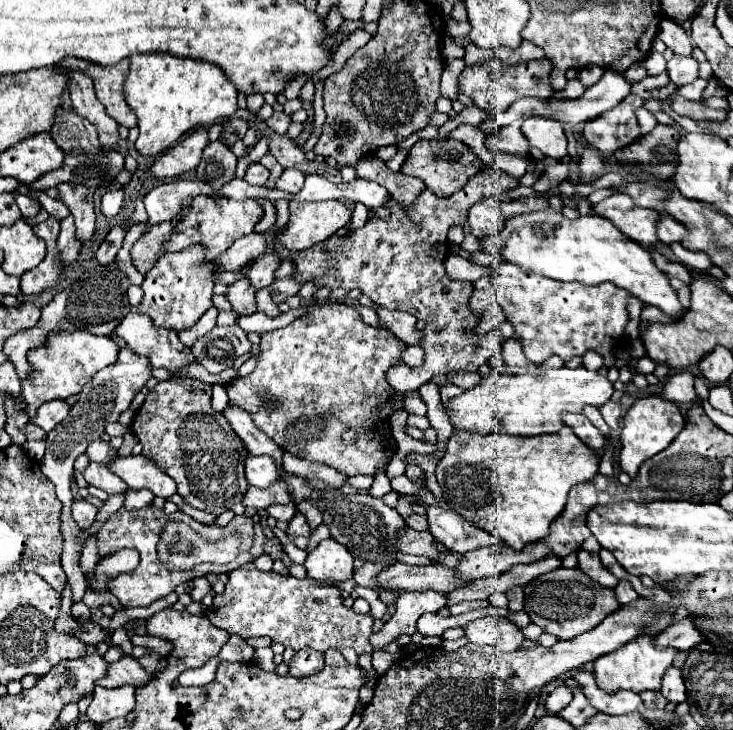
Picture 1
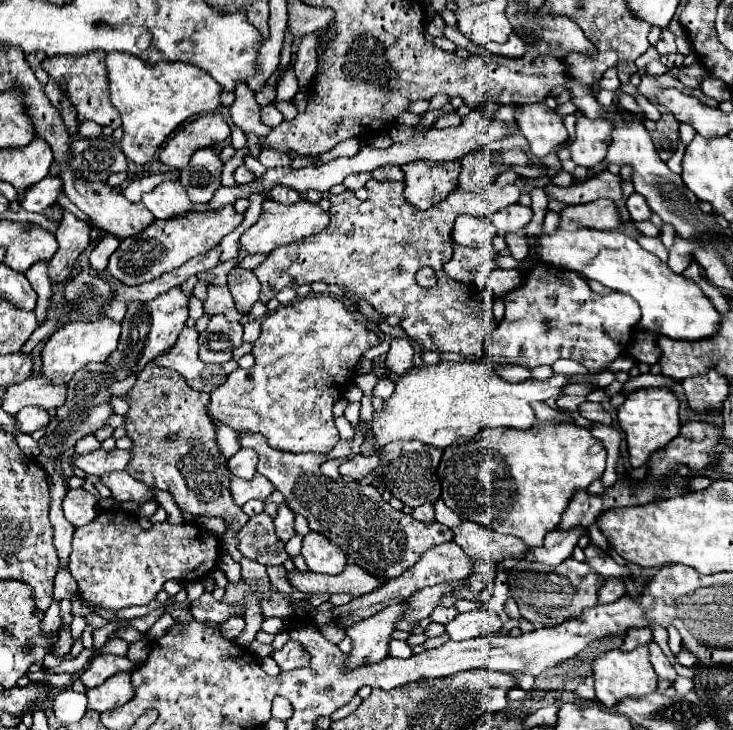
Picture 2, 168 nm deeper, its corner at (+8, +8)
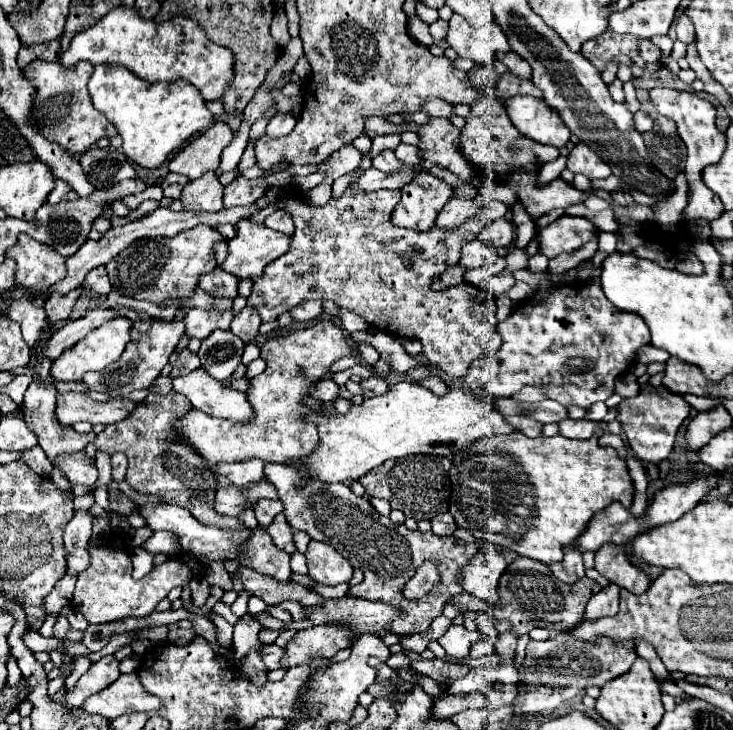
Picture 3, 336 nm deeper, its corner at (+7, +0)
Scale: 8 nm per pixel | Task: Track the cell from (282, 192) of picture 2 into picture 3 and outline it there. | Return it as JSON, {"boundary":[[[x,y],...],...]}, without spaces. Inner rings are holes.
{"boundary":[[[276,209],[272,215],[266,217],[264,221],[270,229],[276,229],[276,231],[282,231],[286,235],[292,235],[294,233],[294,223],[292,223],[292,217],[284,211],[284,209]]]}

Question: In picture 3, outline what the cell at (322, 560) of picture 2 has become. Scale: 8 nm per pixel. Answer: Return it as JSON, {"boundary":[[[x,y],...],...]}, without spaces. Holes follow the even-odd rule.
{"boundary":[[[310,541],[308,551],[308,575],[322,585],[346,583],[352,577],[352,565],[328,543]]]}

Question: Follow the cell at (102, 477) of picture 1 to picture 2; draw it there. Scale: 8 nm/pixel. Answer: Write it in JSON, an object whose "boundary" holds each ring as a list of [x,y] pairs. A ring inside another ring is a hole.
{"boundary":[[[115,471],[115,473],[105,473],[101,481],[113,491],[117,501],[133,501],[137,505],[143,505],[147,501],[155,499],[155,493],[141,481],[133,479],[127,471]]]}

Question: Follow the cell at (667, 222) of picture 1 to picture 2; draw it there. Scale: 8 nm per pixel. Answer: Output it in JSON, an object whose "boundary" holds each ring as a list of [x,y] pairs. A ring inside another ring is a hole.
{"boundary":[[[633,193],[627,199],[627,211],[629,211],[629,215],[631,215],[633,221],[643,221],[643,219],[651,217],[651,209],[647,207],[645,199],[639,193]]]}

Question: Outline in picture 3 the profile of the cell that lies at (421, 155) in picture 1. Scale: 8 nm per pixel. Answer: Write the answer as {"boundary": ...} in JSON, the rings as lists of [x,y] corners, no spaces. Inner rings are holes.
{"boundary":[[[420,171],[408,185],[402,187],[402,199],[394,207],[392,221],[398,227],[428,231],[442,211],[442,205],[452,195],[454,189],[450,185],[432,173]]]}

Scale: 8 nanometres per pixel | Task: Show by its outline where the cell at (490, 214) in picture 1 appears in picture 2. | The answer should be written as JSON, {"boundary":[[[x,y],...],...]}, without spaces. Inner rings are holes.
{"boundary":[[[459,215],[453,227],[453,241],[463,247],[485,247],[491,245],[495,237],[495,227],[489,219],[473,217],[473,215]]]}

